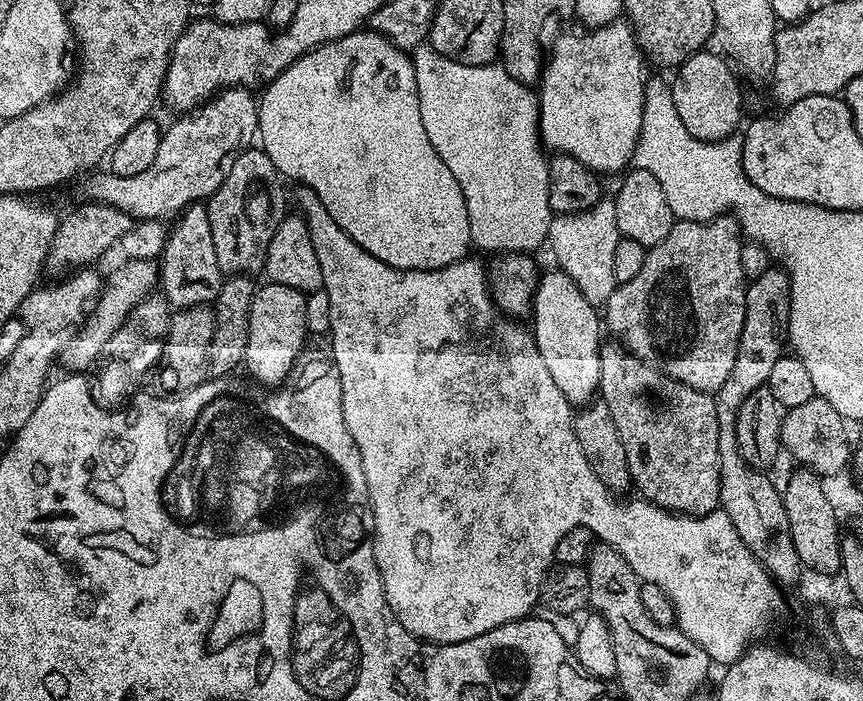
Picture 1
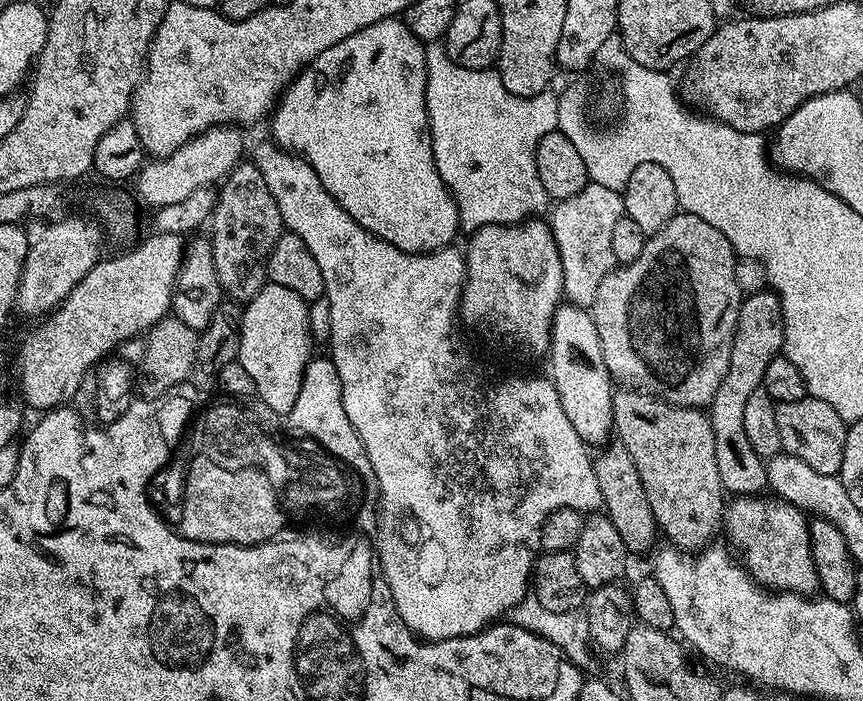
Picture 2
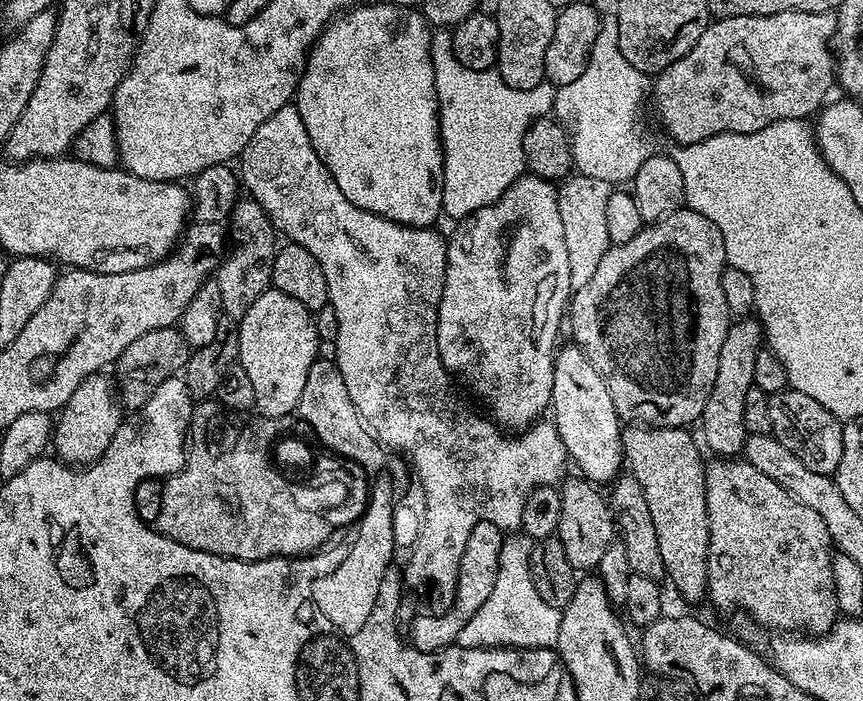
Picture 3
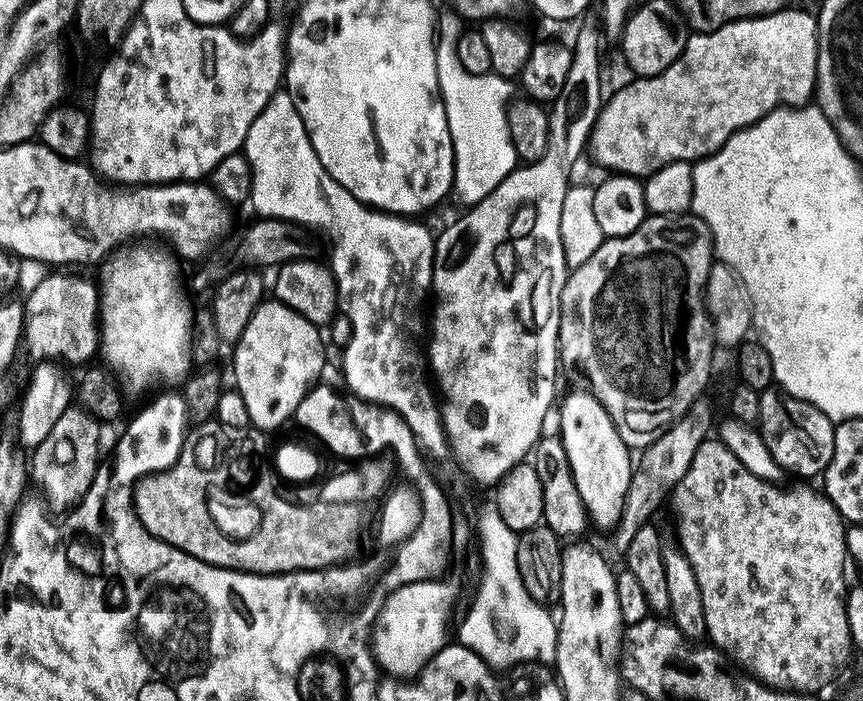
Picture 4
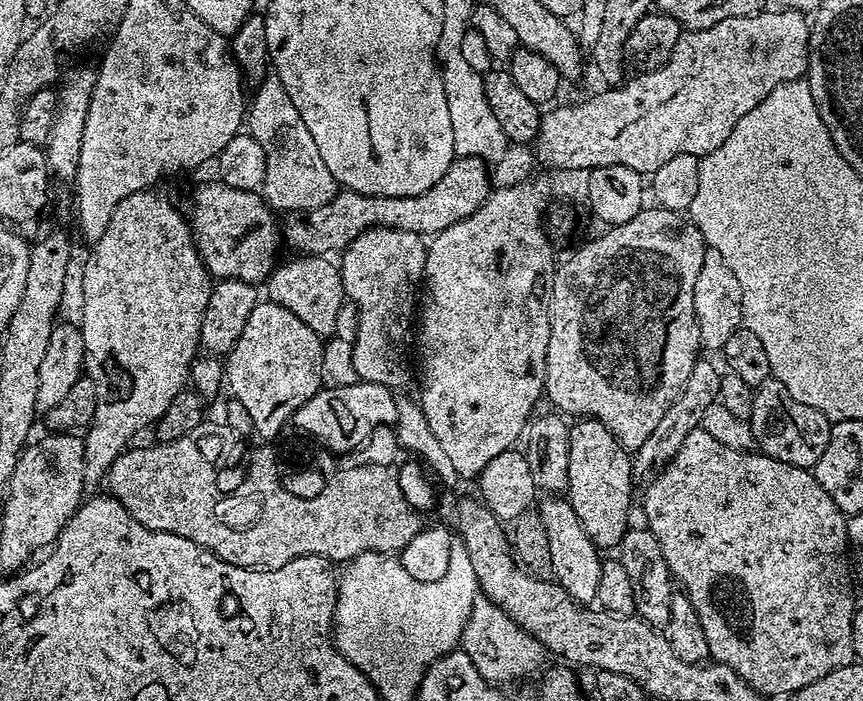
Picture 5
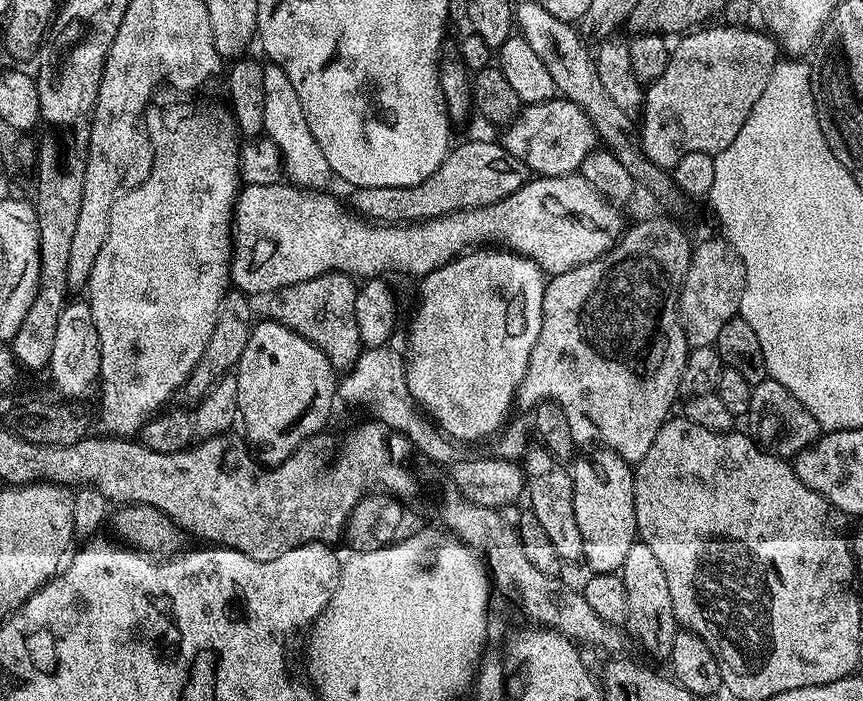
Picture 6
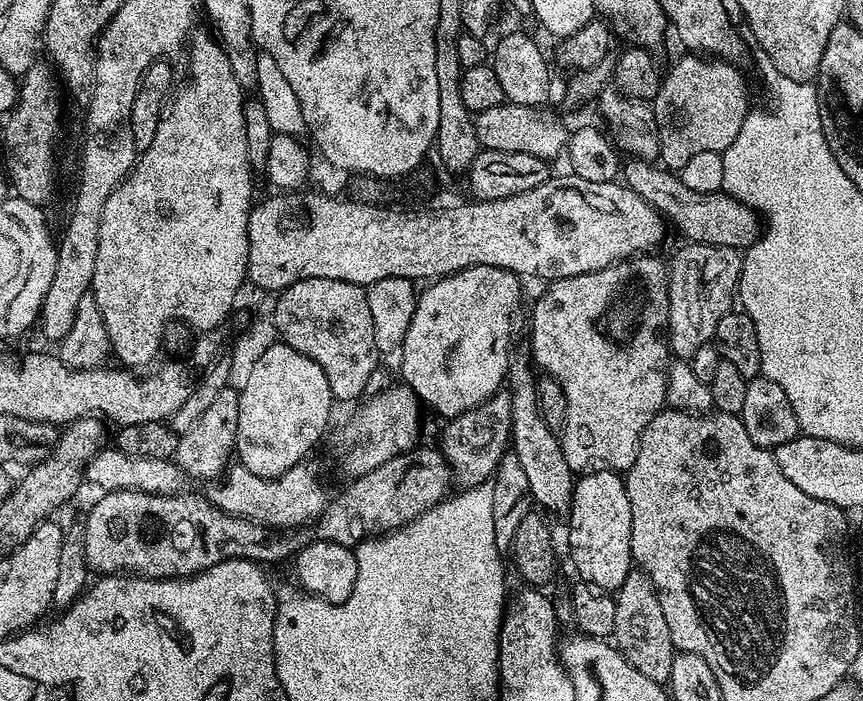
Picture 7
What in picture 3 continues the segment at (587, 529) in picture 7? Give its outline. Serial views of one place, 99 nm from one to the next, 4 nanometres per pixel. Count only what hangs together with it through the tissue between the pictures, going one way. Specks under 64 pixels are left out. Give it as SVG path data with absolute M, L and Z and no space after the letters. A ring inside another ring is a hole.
M575 343L561 347L554 357L554 390L550 416L566 446L571 463L580 467L579 475L597 486L607 485L621 475L625 463L620 442L622 421L614 410L614 398L606 390L602 374Z

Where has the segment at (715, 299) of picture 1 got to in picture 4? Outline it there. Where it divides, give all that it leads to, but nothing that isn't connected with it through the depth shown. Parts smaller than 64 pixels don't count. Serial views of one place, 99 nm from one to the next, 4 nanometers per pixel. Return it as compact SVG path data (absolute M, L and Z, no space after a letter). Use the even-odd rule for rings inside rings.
M695 214L682 216L647 215L644 221L625 236L610 236L605 238L598 250L577 268L571 269L568 281L562 290L560 299L560 360L573 364L582 375L588 379L587 387L598 402L610 414L618 434L622 434L622 442L626 442L629 450L643 450L651 446L676 420L680 420L690 410L690 406L701 399L704 387L712 376L712 348L714 349L714 325L709 309L706 307L706 285L708 275L714 263L712 235L703 220Z

